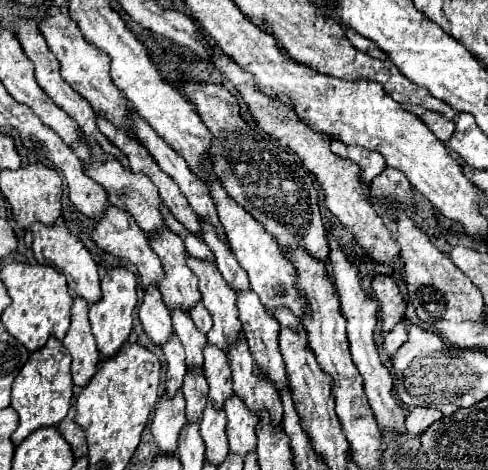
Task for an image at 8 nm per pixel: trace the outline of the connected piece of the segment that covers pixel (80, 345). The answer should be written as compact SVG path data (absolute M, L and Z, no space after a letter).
M74 298L72 302L72 324L62 340L66 350L72 356L72 378L78 388L88 386L96 374L100 354L96 354L96 344L88 326L88 304L84 298Z

